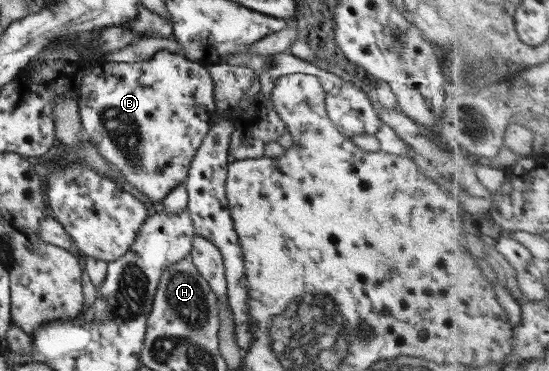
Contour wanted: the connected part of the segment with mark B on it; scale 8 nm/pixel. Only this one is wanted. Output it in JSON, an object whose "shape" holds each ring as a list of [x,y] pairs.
{"shape":[[[162,49],[149,60],[138,63],[107,62],[103,59],[79,82],[77,105],[86,139],[96,145],[98,153],[112,163],[109,167],[122,175],[126,183],[134,185],[148,201],[159,206],[166,195],[188,177],[192,158],[219,117],[214,104],[214,82],[208,73],[208,66]]]}

